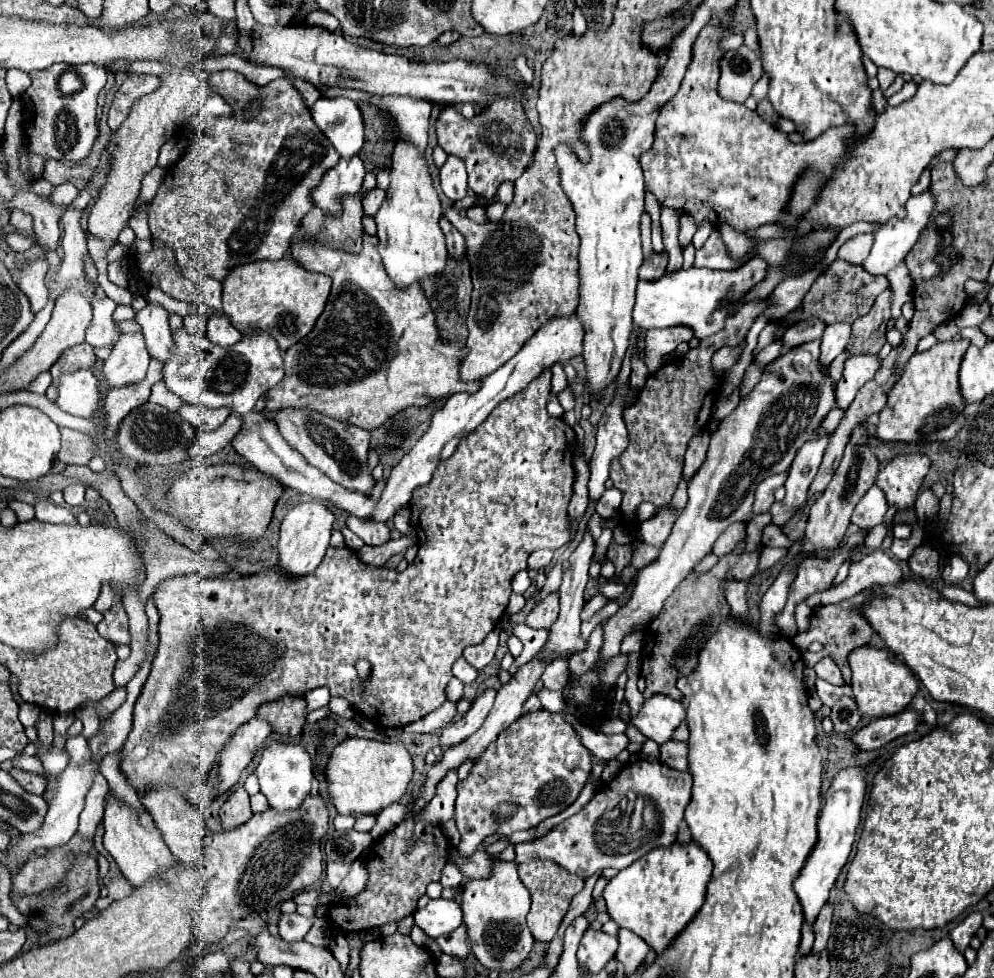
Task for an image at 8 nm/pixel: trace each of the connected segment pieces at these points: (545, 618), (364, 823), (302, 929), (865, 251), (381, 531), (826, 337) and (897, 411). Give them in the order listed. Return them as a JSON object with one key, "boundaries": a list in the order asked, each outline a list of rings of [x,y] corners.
{"boundaries":[[[[559,591],[549,593],[545,599],[541,599],[535,609],[527,615],[525,625],[533,627],[533,629],[547,629],[551,627],[551,623],[555,623],[559,615]]],[[[365,815],[365,817],[359,817],[357,823],[355,823],[355,831],[363,831],[363,833],[369,833],[377,823],[377,817],[375,815]]],[[[299,913],[281,915],[279,919],[279,933],[281,933],[281,939],[285,939],[287,943],[303,941],[309,929],[311,929],[311,921]]],[[[855,235],[839,249],[837,259],[861,265],[869,257],[871,247],[873,247],[873,235]]],[[[349,517],[347,527],[359,535],[365,545],[383,545],[389,541],[389,529],[385,523],[373,521],[373,519],[359,519],[359,517]]],[[[833,323],[821,337],[821,363],[829,365],[845,347],[851,337],[851,323]]],[[[967,339],[945,341],[929,351],[915,353],[905,365],[903,377],[887,395],[887,405],[879,413],[877,437],[883,441],[949,441],[965,423],[963,395],[959,395],[961,353],[971,343]]]]}

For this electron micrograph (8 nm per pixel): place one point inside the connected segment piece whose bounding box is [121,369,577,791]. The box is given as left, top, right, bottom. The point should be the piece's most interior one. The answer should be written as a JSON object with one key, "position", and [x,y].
{"position":[227,645]}

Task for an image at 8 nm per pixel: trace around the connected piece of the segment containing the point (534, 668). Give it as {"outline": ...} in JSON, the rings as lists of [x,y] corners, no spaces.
{"outline":[[[533,657],[531,661],[527,661],[525,665],[521,665],[521,667],[515,671],[515,675],[511,675],[511,679],[509,679],[505,685],[501,685],[501,689],[499,689],[499,693],[497,693],[497,699],[495,699],[495,705],[493,705],[491,713],[487,715],[485,723],[479,727],[479,731],[475,731],[475,735],[471,735],[471,739],[467,739],[467,743],[459,743],[459,747],[449,747],[449,749],[445,751],[441,763],[437,763],[437,765],[433,765],[433,767],[429,769],[429,777],[427,777],[427,781],[425,781],[425,787],[423,787],[421,795],[419,795],[417,801],[415,801],[413,813],[419,813],[419,811],[429,803],[429,799],[435,795],[435,785],[443,779],[443,775],[445,775],[449,769],[459,767],[465,759],[477,759],[477,757],[487,749],[487,745],[497,739],[499,731],[507,729],[515,719],[519,719],[519,717],[523,715],[523,705],[525,705],[525,701],[533,695],[533,687],[535,687],[535,683],[539,681],[539,675],[541,675],[543,671],[545,671],[545,663],[535,663],[535,657]]]}

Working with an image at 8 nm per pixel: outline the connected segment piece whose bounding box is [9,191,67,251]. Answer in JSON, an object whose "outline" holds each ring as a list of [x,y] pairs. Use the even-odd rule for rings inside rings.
{"outline":[[[27,191],[17,193],[9,203],[9,209],[22,209],[33,217],[33,228],[37,238],[42,238],[42,246],[48,250],[59,245],[59,221],[67,207],[61,208],[52,203],[49,196],[33,195]]]}

